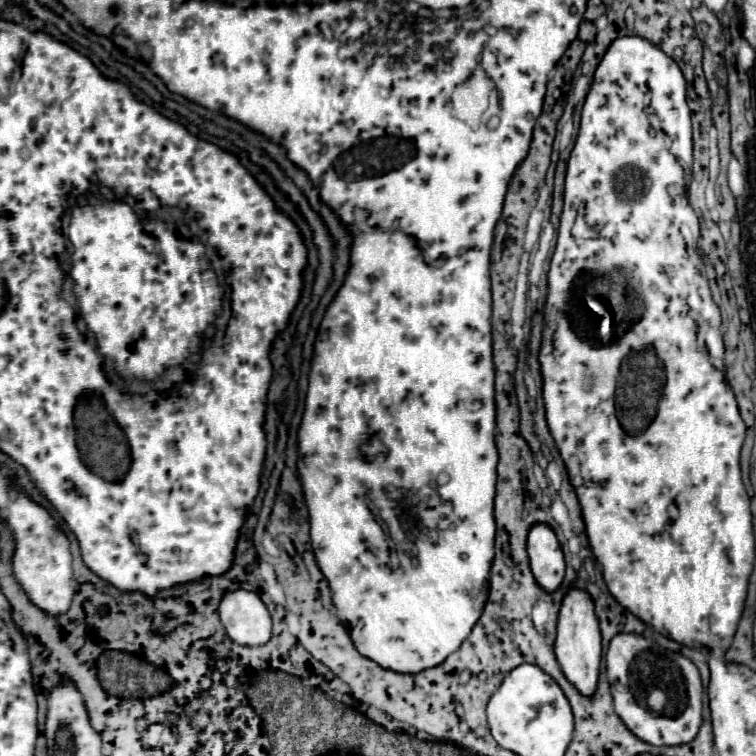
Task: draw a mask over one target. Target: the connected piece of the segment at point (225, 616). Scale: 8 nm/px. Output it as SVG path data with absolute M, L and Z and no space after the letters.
M236 590L224 594L218 614L226 634L242 646L262 646L272 636L270 612L256 592Z

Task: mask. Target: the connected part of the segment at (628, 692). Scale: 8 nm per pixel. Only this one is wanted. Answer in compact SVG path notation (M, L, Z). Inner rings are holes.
M622 632L610 640L606 652L606 675L620 720L640 740L654 746L680 746L698 734L702 726L702 680L698 668L682 654L672 652L634 632ZM654 690L666 694L662 710L650 710L648 696Z

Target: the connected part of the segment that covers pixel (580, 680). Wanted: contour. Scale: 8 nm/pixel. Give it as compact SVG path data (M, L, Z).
M572 584L562 600L562 608L558 614L558 638L554 642L554 652L562 666L564 676L586 696L596 690L600 656L602 656L600 642L602 642L602 638L600 638L598 616L594 610L594 600L584 588Z

